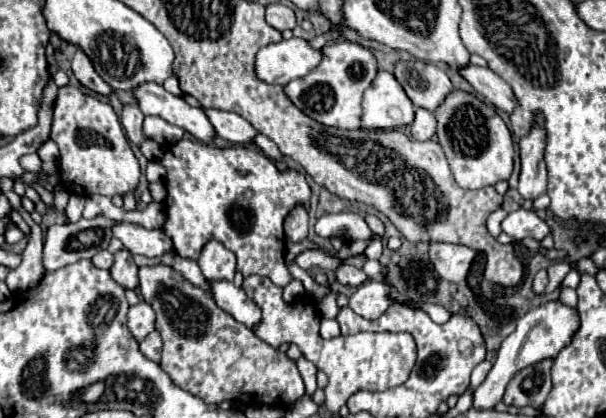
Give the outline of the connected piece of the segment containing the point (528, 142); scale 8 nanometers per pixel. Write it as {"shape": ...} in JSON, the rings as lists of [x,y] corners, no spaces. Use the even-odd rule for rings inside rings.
{"shape":[[[533,124],[531,132],[521,138],[521,174],[519,174],[519,194],[527,200],[535,200],[547,190],[547,166],[545,166],[545,138],[547,132],[543,124]]]}

